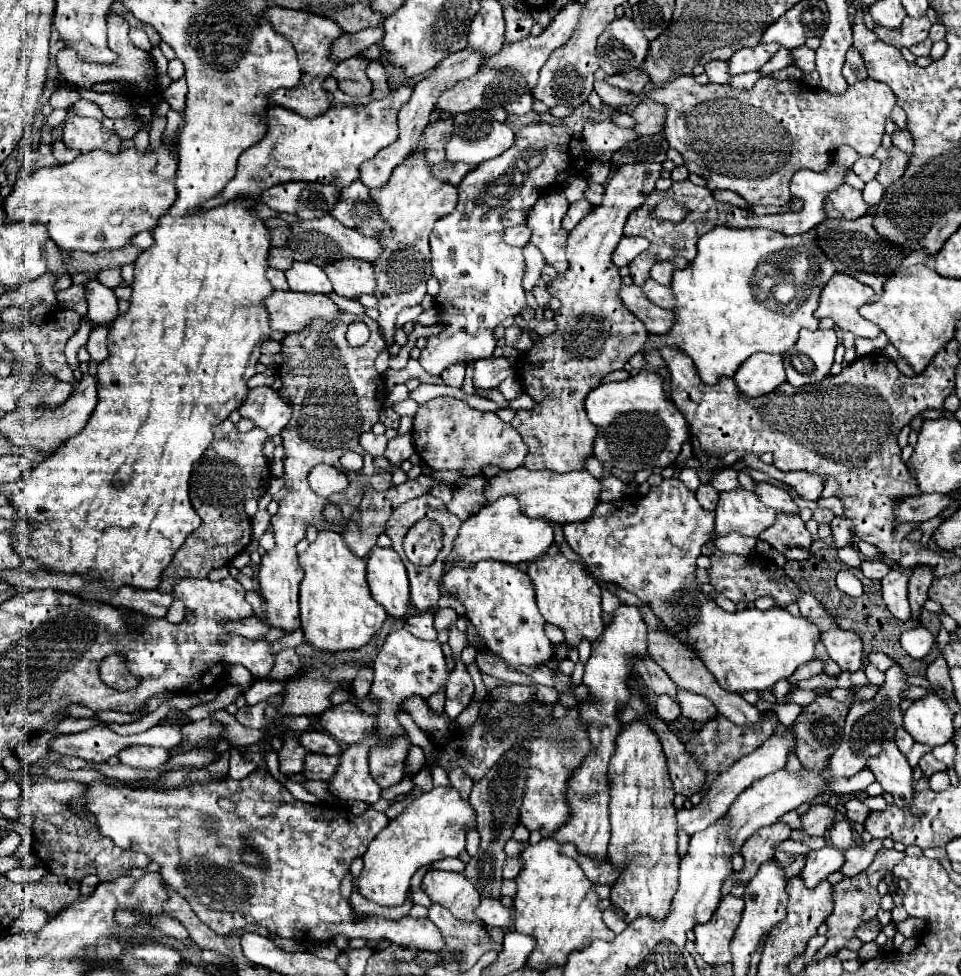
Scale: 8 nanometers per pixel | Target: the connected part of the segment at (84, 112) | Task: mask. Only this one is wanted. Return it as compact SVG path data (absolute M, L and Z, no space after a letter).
M79 100L71 106L71 110L79 116L89 116L89 118L95 118L95 120L103 120L103 112L99 110L97 104L89 102L89 100Z

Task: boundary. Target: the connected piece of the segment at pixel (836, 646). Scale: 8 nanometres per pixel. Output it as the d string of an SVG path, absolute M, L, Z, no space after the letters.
M834 627L834 634L827 632L825 636L825 648L829 650L830 658L839 665L841 670L855 672L861 668L863 644L857 634Z

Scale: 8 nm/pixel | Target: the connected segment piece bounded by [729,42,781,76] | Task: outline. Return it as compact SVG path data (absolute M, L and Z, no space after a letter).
M757 44L753 48L741 48L729 60L729 74L743 74L743 72L757 72L773 54L781 48L781 44Z

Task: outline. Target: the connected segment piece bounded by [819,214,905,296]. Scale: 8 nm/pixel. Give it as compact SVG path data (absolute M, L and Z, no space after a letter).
M865 214L857 220L825 220L819 224L819 246L837 264L837 272L851 274L859 282L871 286L877 296L881 296L885 280L895 268L901 266L905 258L905 248L881 238L873 226L873 220L873 214Z

